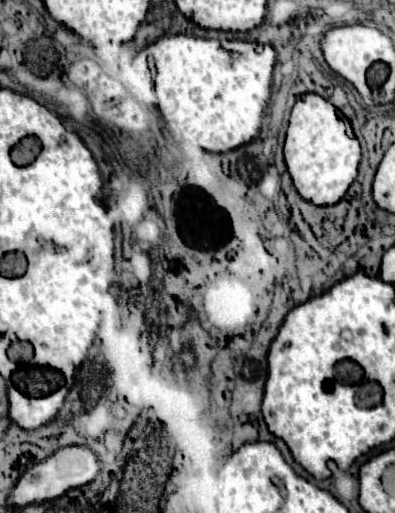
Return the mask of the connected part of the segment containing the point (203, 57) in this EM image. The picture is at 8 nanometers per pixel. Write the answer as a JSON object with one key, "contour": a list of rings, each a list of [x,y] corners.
{"contour":[[[162,36],[148,46],[156,62],[154,96],[166,126],[210,152],[228,152],[252,142],[270,98],[274,48],[242,40]]]}

